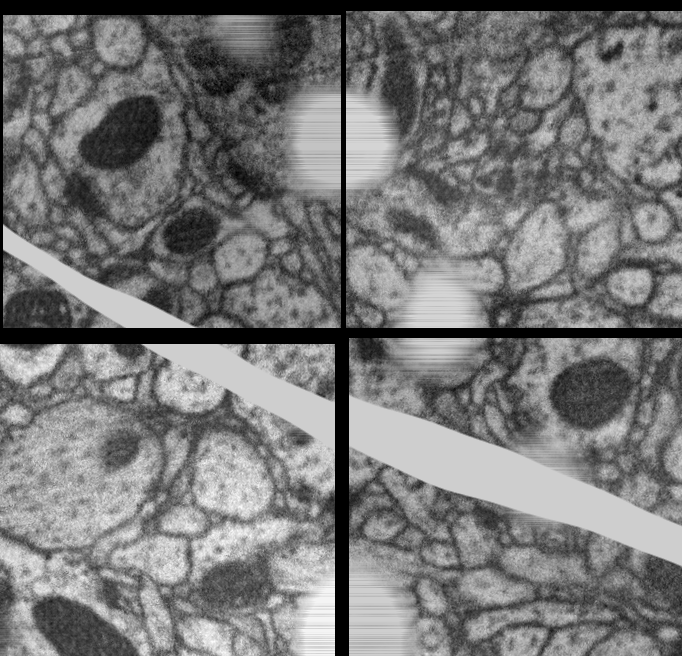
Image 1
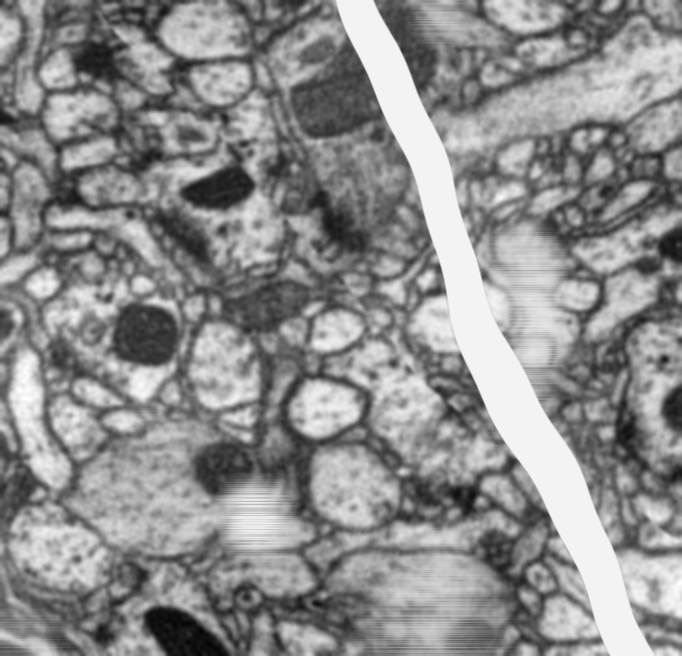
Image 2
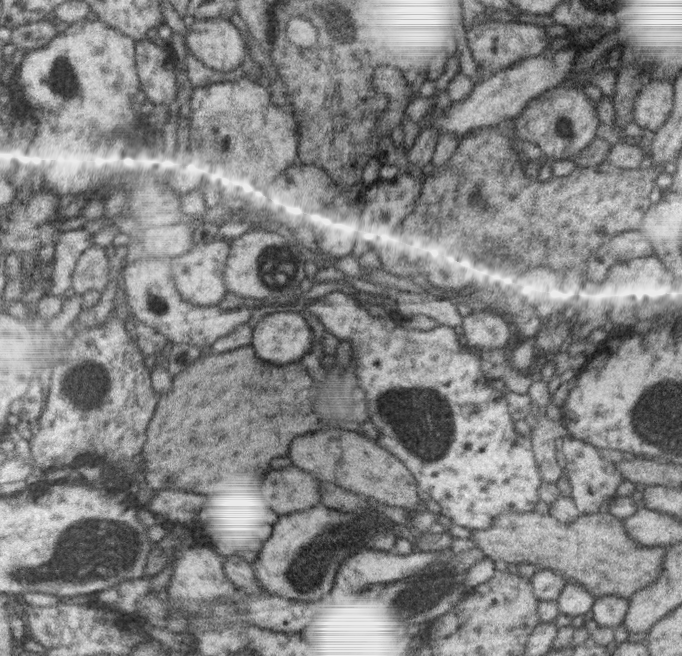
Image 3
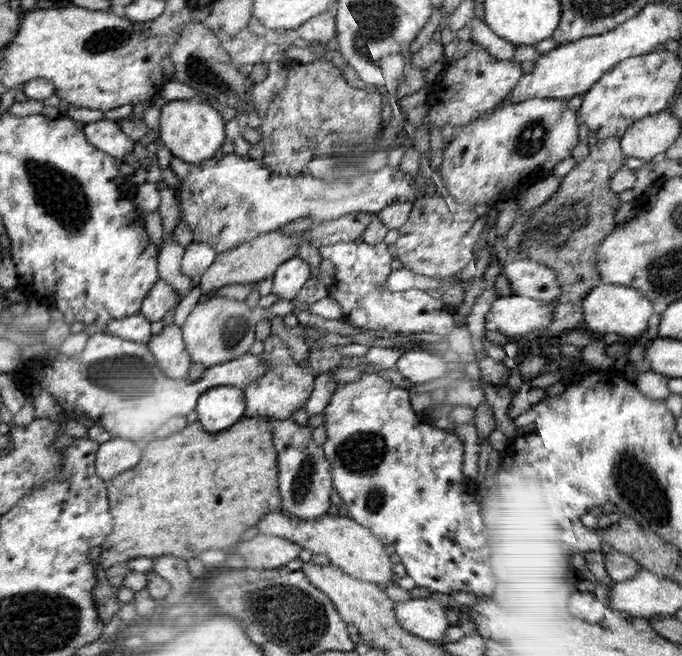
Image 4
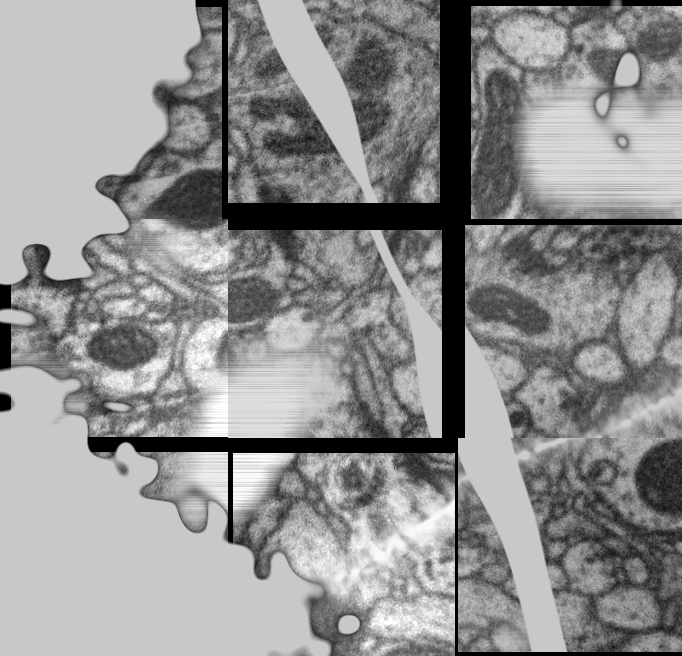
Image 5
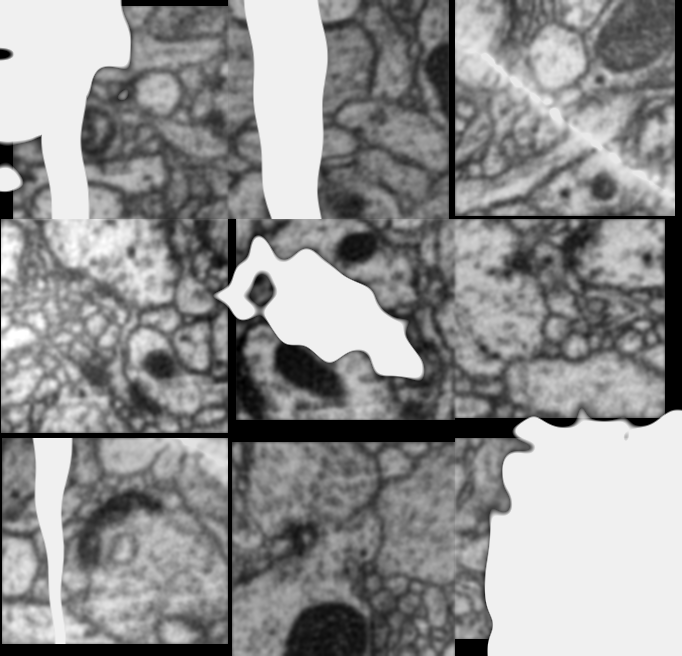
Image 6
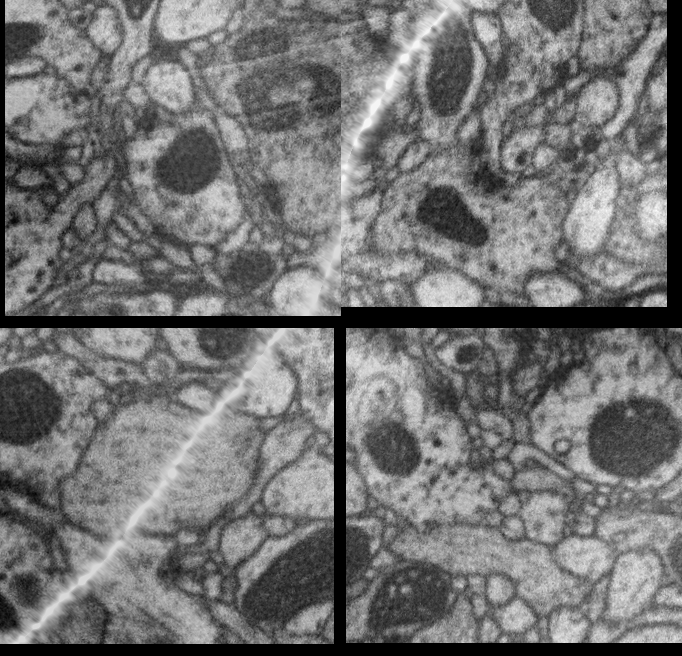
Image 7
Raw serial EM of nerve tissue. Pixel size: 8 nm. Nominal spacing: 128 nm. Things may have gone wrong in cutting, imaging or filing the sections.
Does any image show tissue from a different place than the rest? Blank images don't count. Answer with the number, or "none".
none

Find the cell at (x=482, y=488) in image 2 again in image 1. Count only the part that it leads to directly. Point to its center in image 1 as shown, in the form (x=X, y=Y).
(x=414, y=492)

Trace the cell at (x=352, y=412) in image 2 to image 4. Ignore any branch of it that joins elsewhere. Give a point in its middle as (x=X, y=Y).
(x=219, y=409)

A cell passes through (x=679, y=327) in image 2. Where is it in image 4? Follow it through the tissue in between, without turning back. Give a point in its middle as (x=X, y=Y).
(x=604, y=437)

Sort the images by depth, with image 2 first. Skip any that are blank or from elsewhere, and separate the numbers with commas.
2, 1, 5, 7, 3, 6, 4

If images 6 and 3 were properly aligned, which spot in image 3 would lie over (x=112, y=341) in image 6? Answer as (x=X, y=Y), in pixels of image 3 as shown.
(x=112, y=281)

